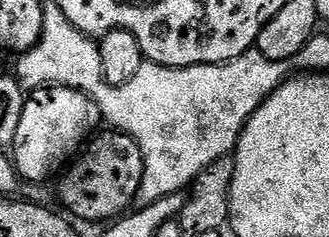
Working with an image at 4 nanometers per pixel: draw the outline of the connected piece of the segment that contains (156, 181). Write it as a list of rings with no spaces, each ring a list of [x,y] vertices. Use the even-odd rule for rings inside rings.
[[[58,20],[54,35],[43,36],[31,48],[29,56],[19,57],[17,62],[16,77],[23,87],[31,91],[48,86],[82,90],[98,103],[103,119],[110,121],[115,131],[138,140],[144,160],[142,187],[136,199],[139,207],[185,191],[204,167],[220,157],[219,151],[202,149],[220,145],[229,134],[237,135],[266,97],[284,81],[283,63],[270,62],[263,54],[251,52],[221,66],[185,66],[182,70],[143,61],[140,72],[128,84],[110,86],[104,80],[97,45],[65,20]],[[53,46],[67,46],[78,54],[58,50],[46,55],[45,50]]]

